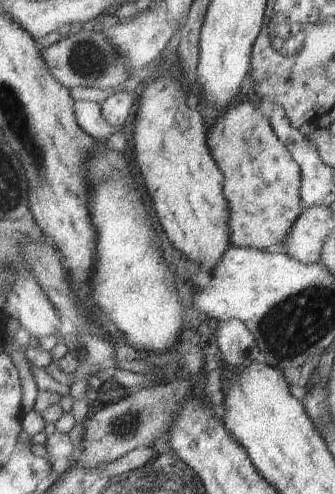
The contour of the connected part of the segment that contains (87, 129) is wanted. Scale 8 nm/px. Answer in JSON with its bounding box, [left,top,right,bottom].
[76,101,117,139]

